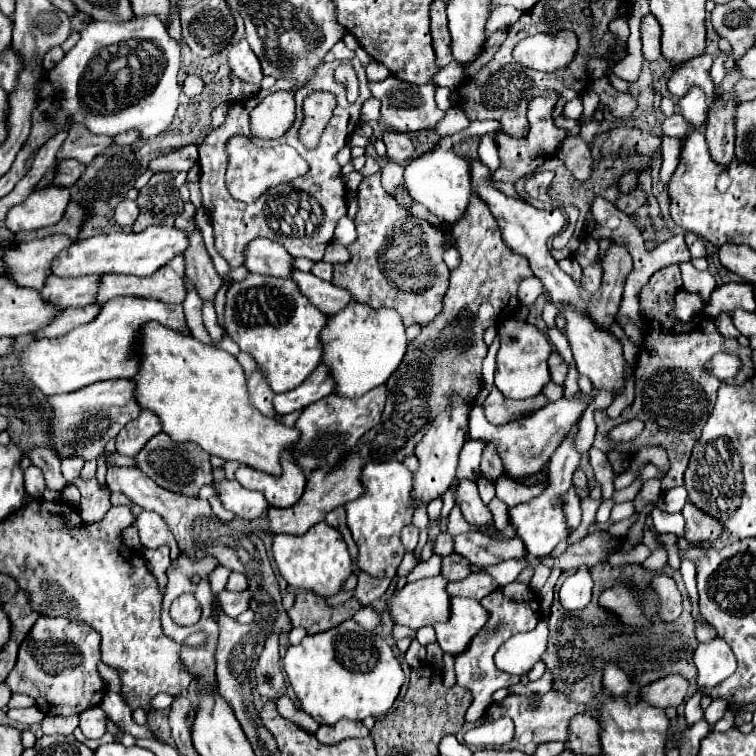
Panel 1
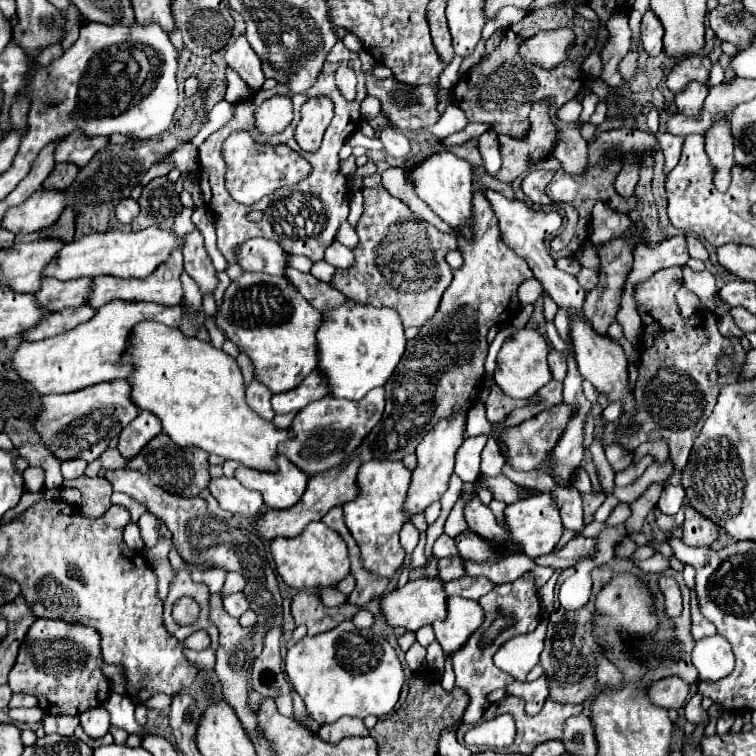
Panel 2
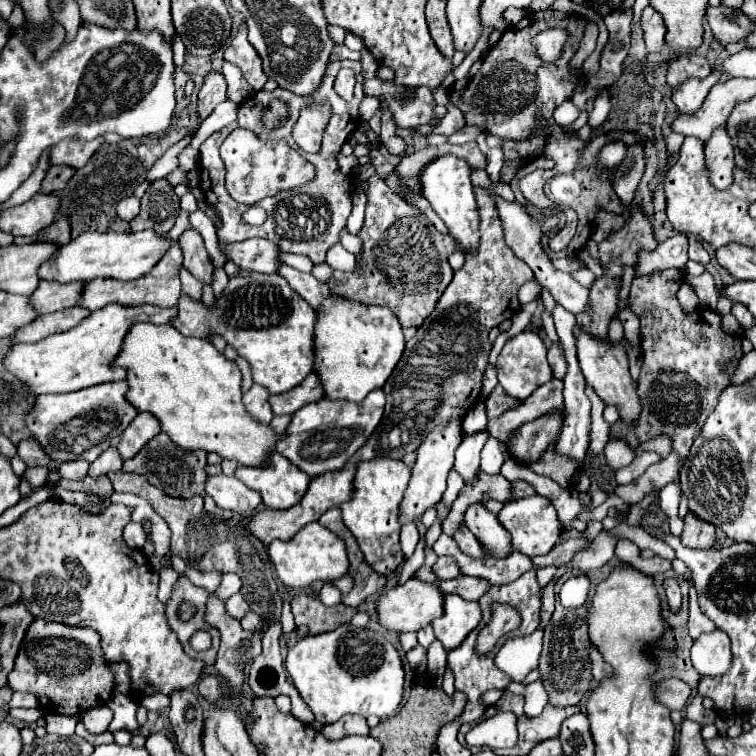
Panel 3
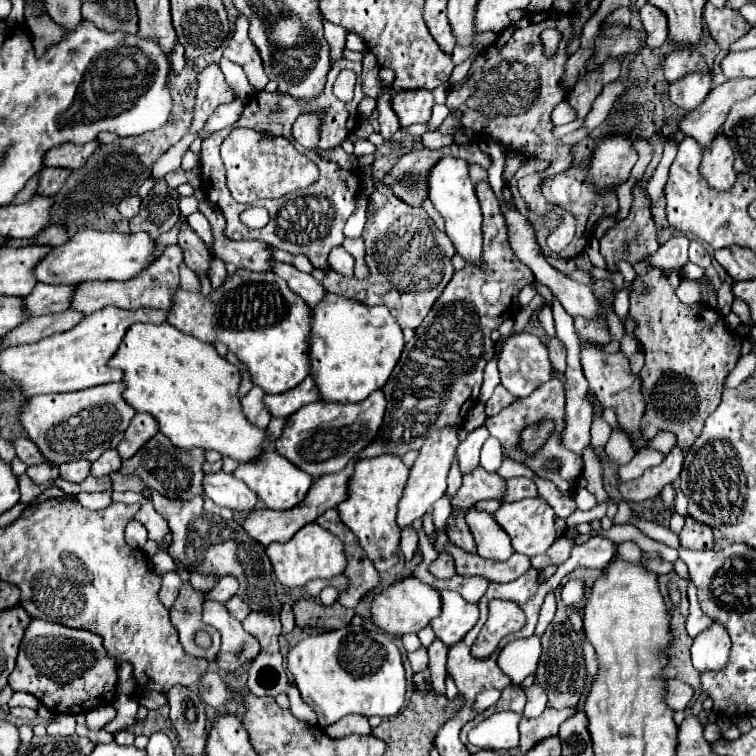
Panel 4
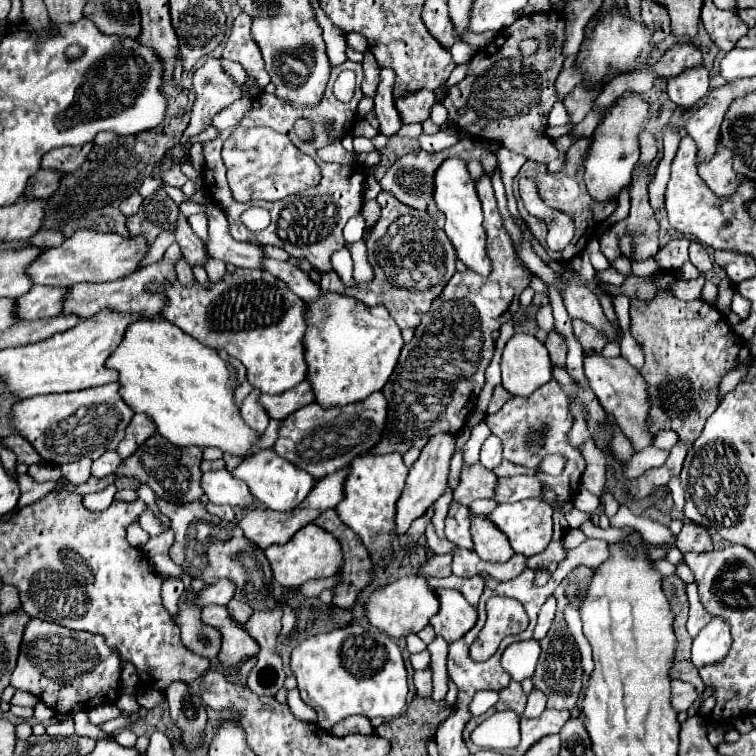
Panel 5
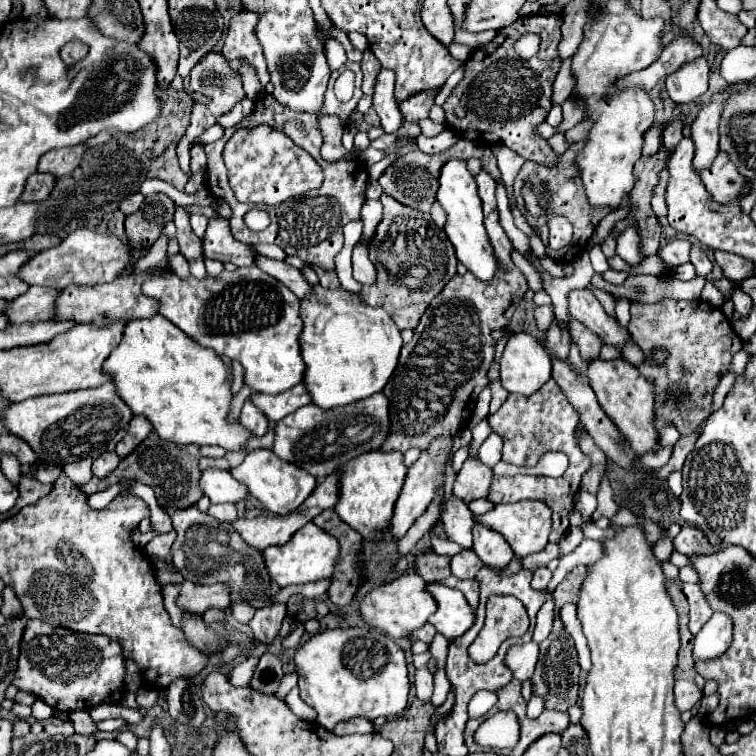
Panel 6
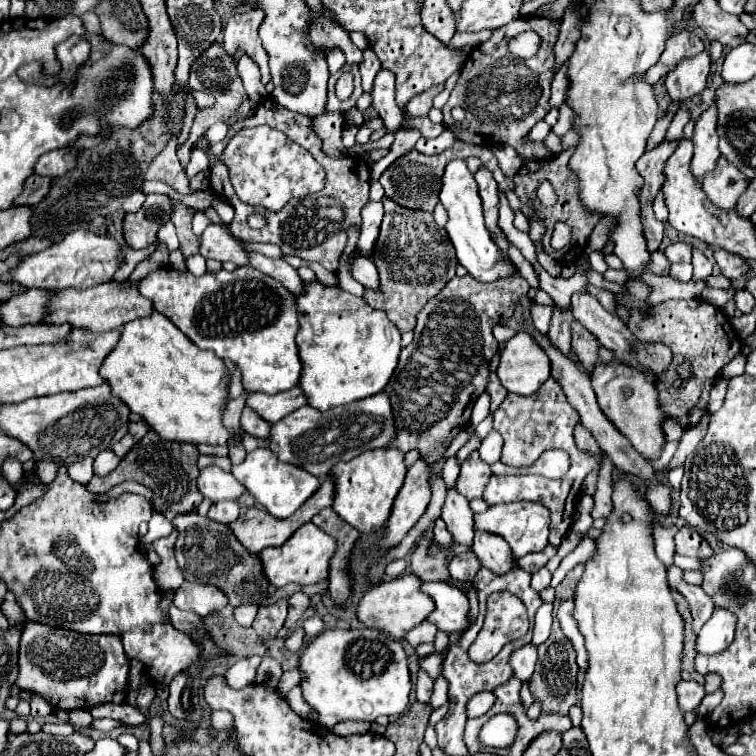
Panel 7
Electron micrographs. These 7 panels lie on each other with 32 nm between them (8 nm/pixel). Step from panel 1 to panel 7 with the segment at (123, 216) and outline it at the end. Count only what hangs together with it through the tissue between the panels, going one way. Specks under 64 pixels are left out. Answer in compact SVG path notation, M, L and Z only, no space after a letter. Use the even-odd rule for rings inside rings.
M134 192L134 194L130 194L130 196L126 198L126 202L124 202L124 212L136 212L136 210L144 204L144 200L146 200L146 194L144 194L144 192Z

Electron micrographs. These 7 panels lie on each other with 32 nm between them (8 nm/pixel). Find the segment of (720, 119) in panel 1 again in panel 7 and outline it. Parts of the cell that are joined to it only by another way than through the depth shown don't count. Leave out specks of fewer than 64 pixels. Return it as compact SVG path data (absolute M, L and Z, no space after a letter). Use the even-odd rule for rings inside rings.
M720 158L716 164L716 172L712 172L712 176L708 176L708 180L704 180L702 190L706 192L708 200L714 206L718 206L722 210L732 210L732 208L736 208L738 198L748 188L748 182L750 180L738 168L734 168L724 158Z

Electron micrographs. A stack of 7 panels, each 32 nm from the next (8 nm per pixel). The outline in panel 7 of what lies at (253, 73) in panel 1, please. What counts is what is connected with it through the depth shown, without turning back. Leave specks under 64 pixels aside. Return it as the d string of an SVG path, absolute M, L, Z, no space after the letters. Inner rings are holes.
M252 10L244 14L242 18L228 18L224 26L224 46L228 52L236 52L236 48L244 48L248 56L254 58L254 62L260 66L262 82L270 82L270 68L268 68L268 54L262 48L258 28L264 20L264 10Z

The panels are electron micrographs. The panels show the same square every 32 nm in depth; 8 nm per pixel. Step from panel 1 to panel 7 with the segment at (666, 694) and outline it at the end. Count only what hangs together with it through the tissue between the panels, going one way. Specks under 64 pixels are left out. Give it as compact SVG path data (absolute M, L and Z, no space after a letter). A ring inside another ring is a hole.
M684 680L684 682L678 684L678 702L680 702L680 708L684 712L696 710L704 696L706 696L704 686L700 686L698 682L686 682Z

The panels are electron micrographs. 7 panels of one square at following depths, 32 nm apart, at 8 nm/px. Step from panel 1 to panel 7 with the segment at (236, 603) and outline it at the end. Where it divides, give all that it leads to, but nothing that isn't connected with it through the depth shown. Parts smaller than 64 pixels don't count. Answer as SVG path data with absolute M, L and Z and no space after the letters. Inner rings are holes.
M240 605L238 608L236 608L236 614L234 614L234 618L236 618L236 622L238 622L240 626L252 626L256 612L258 612L258 607L255 605Z

